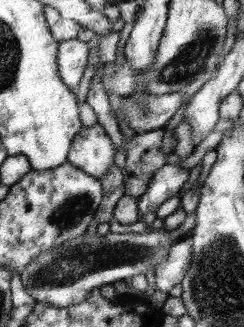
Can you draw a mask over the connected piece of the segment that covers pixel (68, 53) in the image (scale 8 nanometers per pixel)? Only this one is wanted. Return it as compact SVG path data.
M77 38L59 41L59 74L68 87L74 89L82 79L87 65L89 42Z

